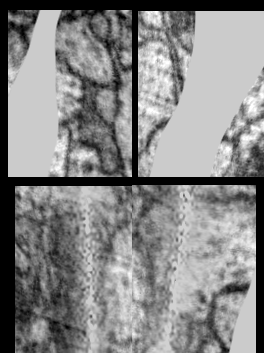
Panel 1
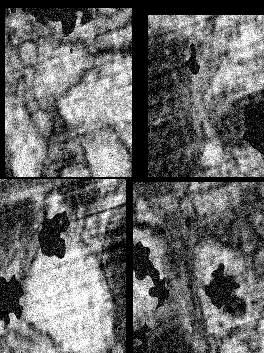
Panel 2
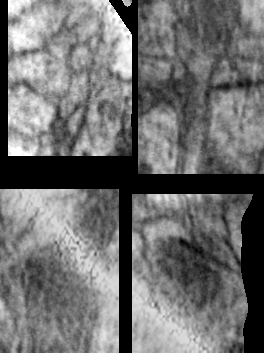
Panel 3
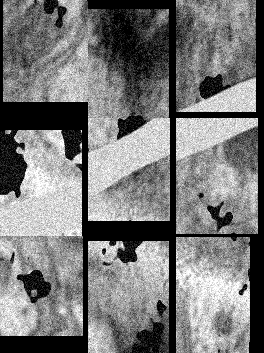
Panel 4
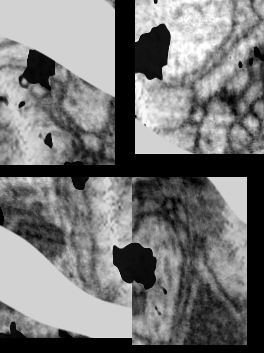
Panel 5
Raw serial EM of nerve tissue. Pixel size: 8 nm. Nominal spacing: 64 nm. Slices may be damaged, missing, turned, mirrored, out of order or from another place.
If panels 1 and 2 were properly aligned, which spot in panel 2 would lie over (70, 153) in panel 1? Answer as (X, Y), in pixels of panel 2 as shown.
(88, 172)

